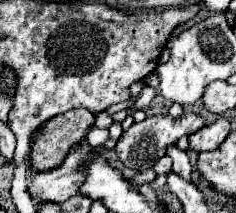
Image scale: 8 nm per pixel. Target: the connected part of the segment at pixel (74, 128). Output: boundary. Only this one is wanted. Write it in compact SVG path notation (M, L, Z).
M88 109L62 113L40 125L30 143L30 169L42 173L60 167L66 153L86 137L92 125L94 113Z

